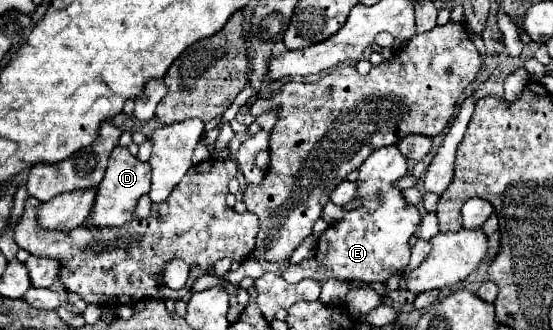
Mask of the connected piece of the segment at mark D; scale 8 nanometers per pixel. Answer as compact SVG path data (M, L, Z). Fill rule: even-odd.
M125 146L113 148L109 162L107 162L107 172L103 182L97 188L97 200L93 206L93 212L89 216L87 224L93 226L121 226L133 218L135 204L137 200L147 194L151 188L151 168L147 162L141 162L139 158L131 156Z

